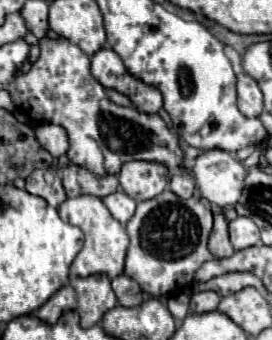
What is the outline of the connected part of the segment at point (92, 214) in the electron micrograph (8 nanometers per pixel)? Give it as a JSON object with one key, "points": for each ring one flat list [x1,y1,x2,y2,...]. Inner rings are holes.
{"points":[[76,196,66,198,60,206,60,218,74,226,78,226,84,232,84,248,78,252,78,256,72,262,72,274,74,276,92,276,92,274,106,274,110,278,116,278,124,272,124,258,128,250,128,234,126,228,112,218,104,202,96,196]]}

